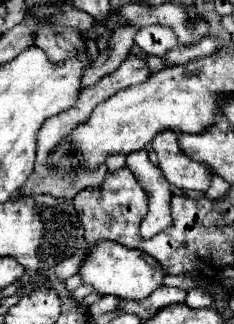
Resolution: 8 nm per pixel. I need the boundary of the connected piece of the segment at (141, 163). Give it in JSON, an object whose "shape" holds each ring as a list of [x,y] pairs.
{"shape":[[[147,150],[127,154],[125,166],[133,172],[137,182],[143,186],[143,190],[149,196],[149,212],[147,218],[141,222],[141,236],[149,240],[151,236],[155,236],[157,232],[161,232],[171,224],[171,214],[169,214],[171,190],[163,172],[159,172],[159,168],[149,162]]]}

